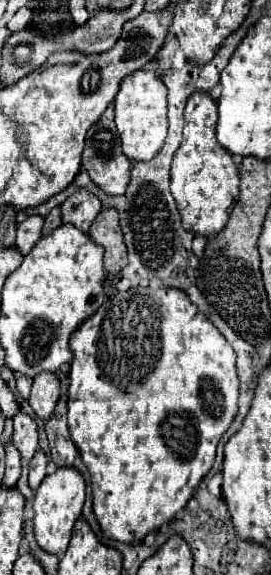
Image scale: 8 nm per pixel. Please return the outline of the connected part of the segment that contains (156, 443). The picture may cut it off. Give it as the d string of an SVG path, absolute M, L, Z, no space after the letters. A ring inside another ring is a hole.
M160 287L160 289L130 289L108 297L94 315L90 315L70 337L70 349L74 353L70 365L70 385L68 385L68 427L70 437L76 449L82 455L92 479L92 495L94 495L94 513L102 527L104 537L122 541L122 543L140 543L150 531L156 531L162 523L176 517L178 511L186 507L200 479L212 469L216 445L224 431L230 427L236 411L238 411L238 377L236 377L236 355L230 343L218 333L218 329L206 321L206 315L192 305L182 289Z

